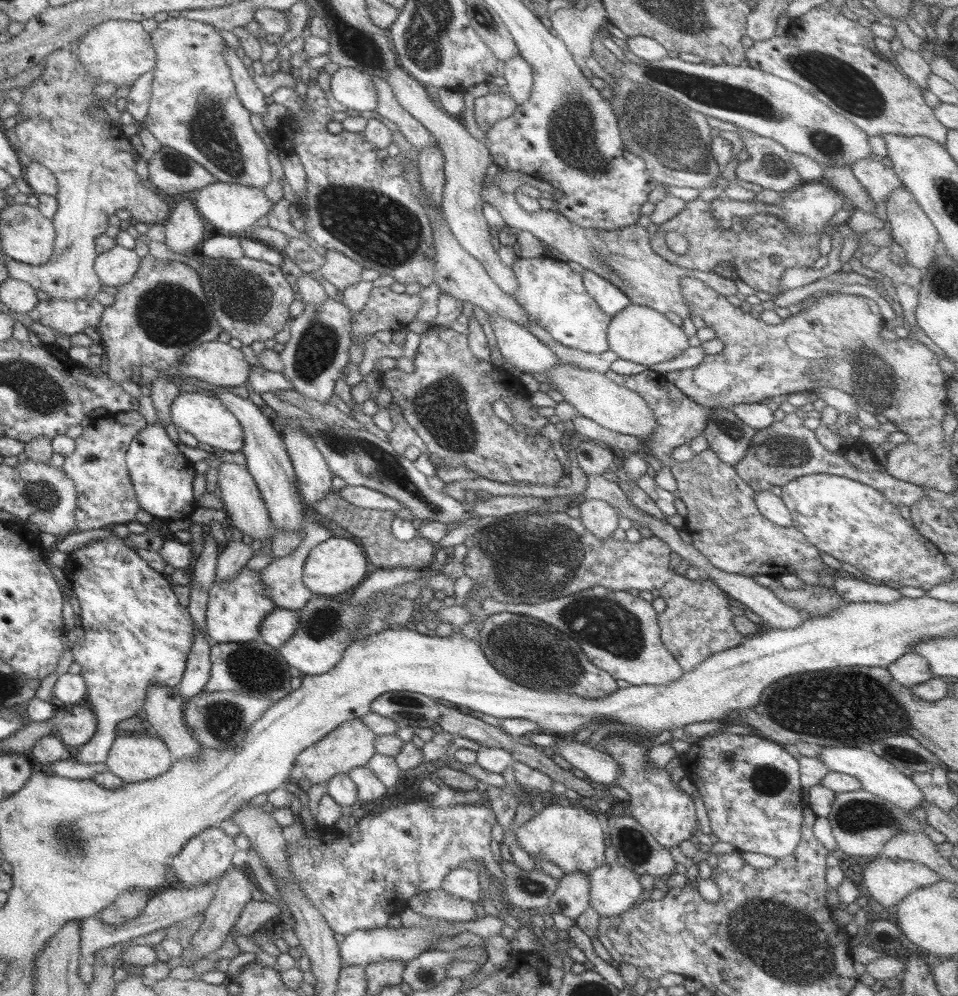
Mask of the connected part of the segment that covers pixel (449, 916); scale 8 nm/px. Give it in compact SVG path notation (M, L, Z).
M442 888L415 894L407 903L414 912L442 922L470 922L478 919L472 900L462 900Z

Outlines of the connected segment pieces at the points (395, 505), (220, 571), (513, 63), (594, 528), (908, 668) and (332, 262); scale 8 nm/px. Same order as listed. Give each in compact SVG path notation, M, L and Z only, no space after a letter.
M345 485L339 492L344 500L358 508L385 510L395 514L397 510L406 507L402 506L398 500L366 486Z
M248 539L243 541L228 541L222 546L215 573L215 583L224 583L234 577L242 568L245 568L252 553L254 553L252 542Z
M516 54L514 58L504 62L503 78L506 80L504 91L514 100L517 107L525 104L533 88L532 66Z
M586 499L579 504L580 521L598 539L608 539L618 528L618 513L603 500Z
M914 652L903 654L898 660L889 664L887 669L892 674L894 682L904 688L922 684L933 677L928 660Z
M326 250L324 264L317 272L341 292L348 286L358 284L364 269L348 256L344 256L338 251Z

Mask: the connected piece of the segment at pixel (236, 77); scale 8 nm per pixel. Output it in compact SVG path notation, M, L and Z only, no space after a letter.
M228 47L224 51L224 60L230 68L231 80L235 87L235 94L246 110L250 113L261 115L262 119L267 110L267 104L264 101L264 94L257 88L254 83L253 75L248 68L242 63L242 59L236 54L236 50Z

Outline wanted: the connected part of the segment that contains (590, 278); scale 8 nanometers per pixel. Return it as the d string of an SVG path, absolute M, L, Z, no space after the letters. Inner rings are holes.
M584 269L582 276L588 296L592 296L604 314L613 317L631 305L630 298L620 288L616 288L616 285L604 280L596 272Z

